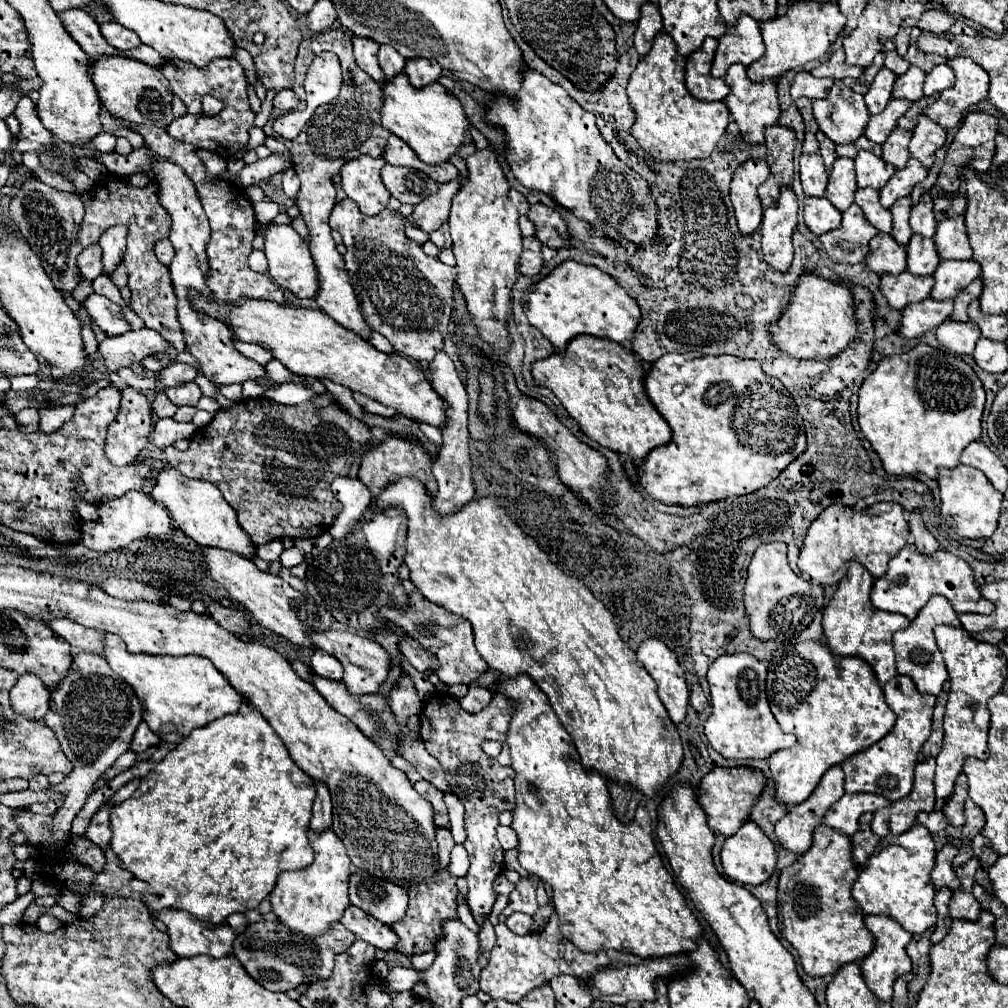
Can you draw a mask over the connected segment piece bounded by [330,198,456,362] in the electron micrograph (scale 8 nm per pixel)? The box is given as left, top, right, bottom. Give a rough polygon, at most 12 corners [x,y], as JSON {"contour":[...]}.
{"contour":[[344,198],[330,226],[368,326],[430,362],[456,270],[386,208]]}

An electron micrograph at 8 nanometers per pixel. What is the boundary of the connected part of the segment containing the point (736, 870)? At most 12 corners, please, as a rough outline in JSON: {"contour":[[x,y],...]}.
{"contour":[[746,820],[726,838],[724,874],[762,884],[776,868],[772,840]]}

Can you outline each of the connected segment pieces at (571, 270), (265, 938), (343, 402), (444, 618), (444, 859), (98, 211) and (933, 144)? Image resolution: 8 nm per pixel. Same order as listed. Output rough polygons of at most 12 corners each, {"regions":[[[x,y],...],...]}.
{"regions":[[[566,260],[526,294],[556,350],[580,334],[632,342],[636,300]],[[340,922],[304,936],[248,924],[234,956],[270,992],[326,980],[356,942]],[[320,380],[328,392],[338,398],[346,412],[362,418],[364,410],[356,404],[350,390],[334,384]],[[410,580],[406,610],[382,608],[440,662],[444,684],[488,670],[468,620],[424,600]],[[450,830],[436,832],[438,862],[444,870],[450,862],[450,850],[454,846]],[[104,176],[80,244],[129,229],[122,262],[130,306],[176,358],[186,350],[168,266],[154,244],[172,222],[156,184]],[[920,114],[910,156],[926,168],[946,142],[942,126]]]}

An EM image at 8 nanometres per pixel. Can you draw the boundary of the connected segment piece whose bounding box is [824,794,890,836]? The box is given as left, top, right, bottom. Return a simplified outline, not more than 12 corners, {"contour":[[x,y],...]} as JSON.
{"contour":[[844,794],[824,824],[852,836],[864,812],[890,800],[878,794]]}

